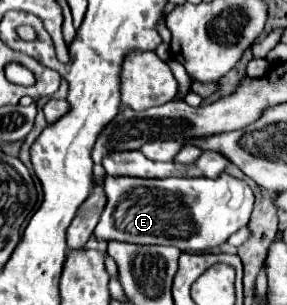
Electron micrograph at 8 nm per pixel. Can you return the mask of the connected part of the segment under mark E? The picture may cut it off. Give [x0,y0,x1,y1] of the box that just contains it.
[95,174,255,252]

